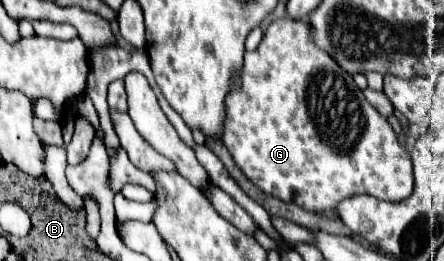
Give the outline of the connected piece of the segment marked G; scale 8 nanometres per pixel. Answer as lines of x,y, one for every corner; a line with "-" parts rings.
279,18
275,22
271,22
271,26
267,28
261,44
257,50
253,52
245,52
243,58
243,66
241,70
237,70
237,76
231,84
231,90
225,98
225,122
223,122
223,144
227,146
227,150
231,152
233,160
237,162
237,166
241,168
241,172
265,194
269,196
277,196
283,202
293,202
309,212
321,212
327,208
337,206
341,200
355,196
355,194
371,194
375,198
383,198
383,200
405,200
411,192
413,192
413,172
411,172
411,156
409,152
399,144
395,130
391,128
391,124
387,122
385,116
381,116
363,96
363,90
353,82
351,74
345,74
345,70
341,70
341,66
337,66
337,62
333,62
333,58
329,58
329,54
325,54
321,48
317,48
317,44
313,42
313,26
309,26
309,22
297,22
293,18

